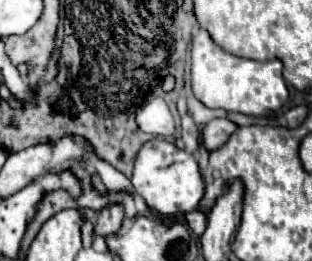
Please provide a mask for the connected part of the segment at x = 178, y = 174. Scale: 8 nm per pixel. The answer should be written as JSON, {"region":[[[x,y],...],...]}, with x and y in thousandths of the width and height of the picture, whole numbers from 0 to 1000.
{"region":[[[487,529],[449,567],[417,690],[429,728],[468,766],[468,782],[532,828],[615,812],[654,751],[654,690],[635,651],[628,605],[609,582],[577,575],[564,552],[519,529]]]}

